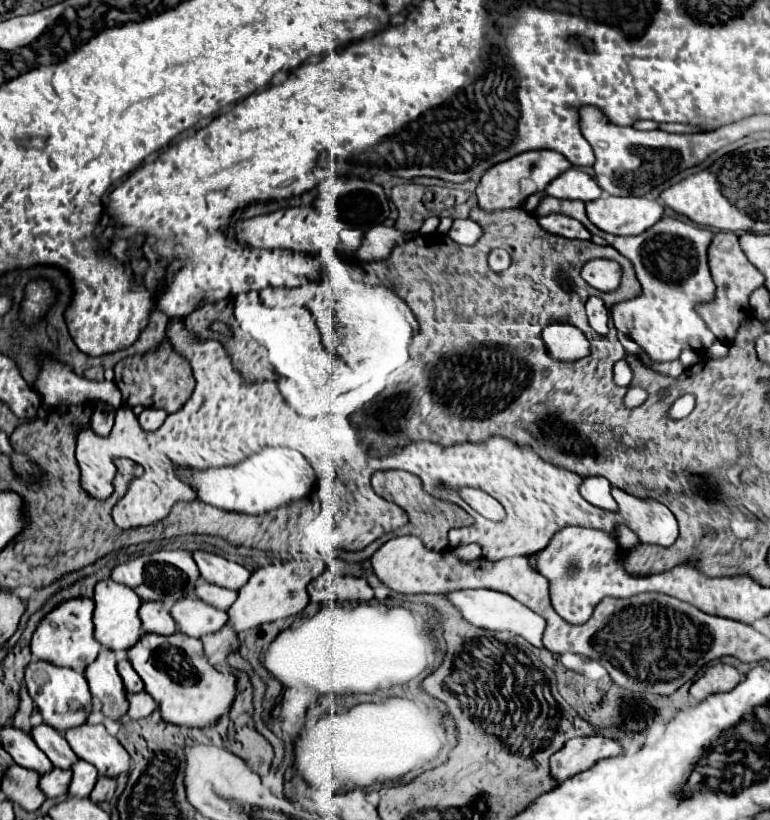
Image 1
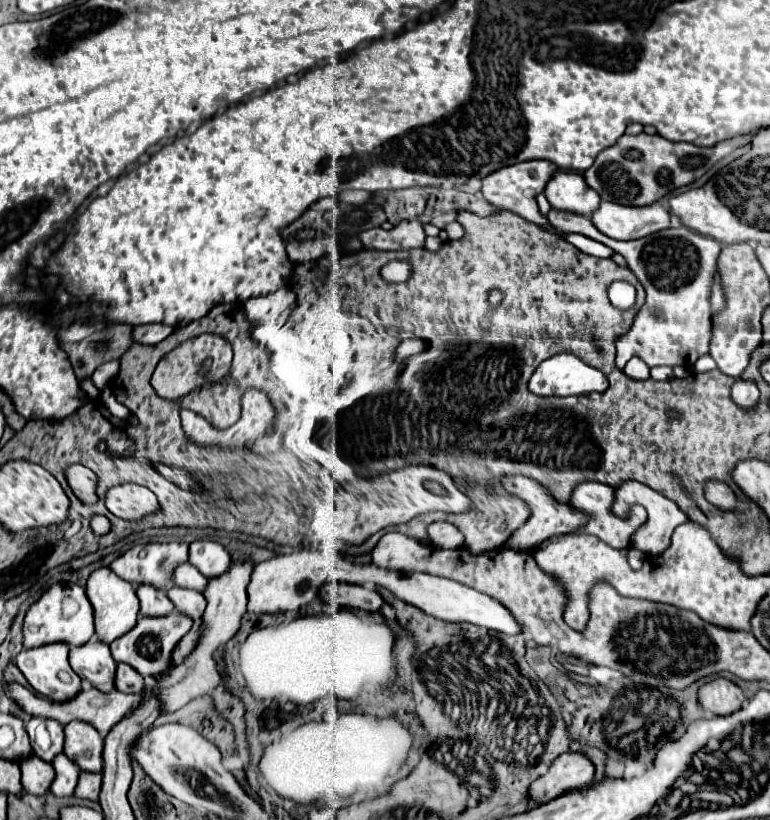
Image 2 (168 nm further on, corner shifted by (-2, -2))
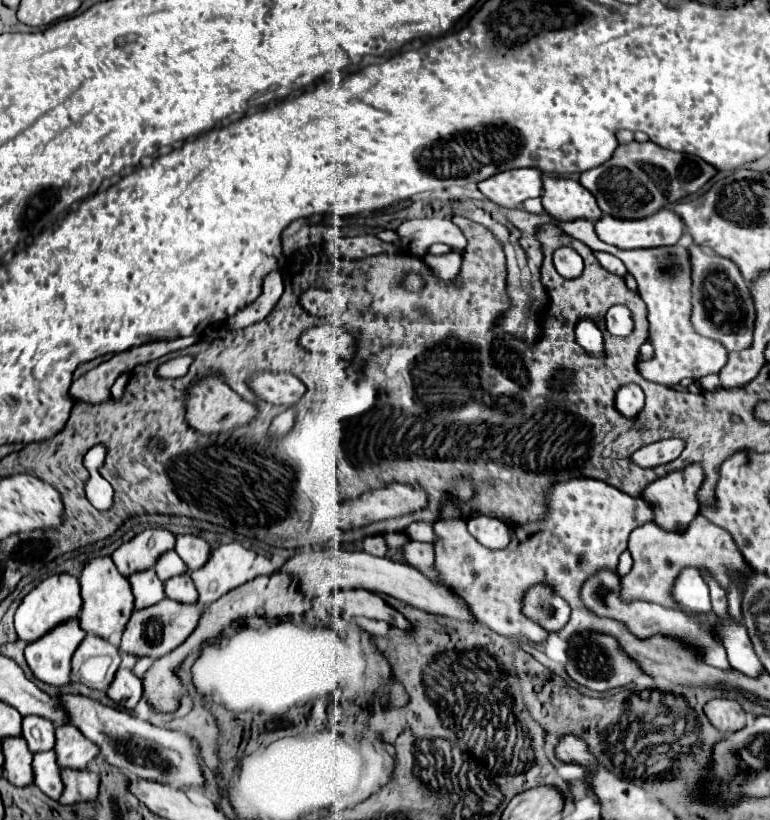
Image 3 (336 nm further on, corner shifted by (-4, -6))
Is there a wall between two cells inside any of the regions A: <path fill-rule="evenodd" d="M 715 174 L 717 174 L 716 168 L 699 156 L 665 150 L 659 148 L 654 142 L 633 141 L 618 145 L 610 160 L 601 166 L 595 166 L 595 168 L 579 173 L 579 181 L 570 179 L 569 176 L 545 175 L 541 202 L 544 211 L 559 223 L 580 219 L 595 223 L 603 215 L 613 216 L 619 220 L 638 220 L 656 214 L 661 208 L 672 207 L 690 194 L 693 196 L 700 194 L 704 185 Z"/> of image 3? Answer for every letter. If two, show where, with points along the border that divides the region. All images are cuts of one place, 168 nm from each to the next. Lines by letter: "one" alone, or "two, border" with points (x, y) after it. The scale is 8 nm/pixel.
A: two, border (579, 180), (593, 195), (597, 206), (603, 214)

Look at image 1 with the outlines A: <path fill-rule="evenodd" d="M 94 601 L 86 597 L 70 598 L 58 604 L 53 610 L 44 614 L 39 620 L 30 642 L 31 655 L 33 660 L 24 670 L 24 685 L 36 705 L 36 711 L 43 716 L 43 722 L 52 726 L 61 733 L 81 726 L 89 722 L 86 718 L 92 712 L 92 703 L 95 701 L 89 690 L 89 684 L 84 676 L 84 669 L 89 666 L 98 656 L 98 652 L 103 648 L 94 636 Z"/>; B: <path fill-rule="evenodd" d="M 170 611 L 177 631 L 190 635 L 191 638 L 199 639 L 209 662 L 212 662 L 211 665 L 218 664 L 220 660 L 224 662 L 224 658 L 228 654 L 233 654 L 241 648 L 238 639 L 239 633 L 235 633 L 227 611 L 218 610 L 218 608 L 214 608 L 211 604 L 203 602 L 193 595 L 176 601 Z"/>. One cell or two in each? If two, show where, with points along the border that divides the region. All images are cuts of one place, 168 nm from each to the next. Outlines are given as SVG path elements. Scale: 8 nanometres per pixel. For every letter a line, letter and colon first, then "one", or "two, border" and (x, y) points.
A: two, border (33, 659), (47, 660), (56, 665), (65, 665), (82, 672)
B: two, border (229, 621), (215, 632), (206, 633), (198, 638)

